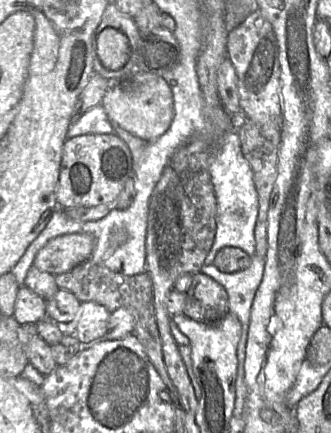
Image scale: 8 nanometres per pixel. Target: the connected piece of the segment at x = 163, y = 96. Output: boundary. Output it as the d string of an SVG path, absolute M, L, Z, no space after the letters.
M136 71L128 79L112 82L103 98L102 105L111 124L116 122L129 133L147 142L163 135L174 118L174 101L170 86L160 74L145 71Z

